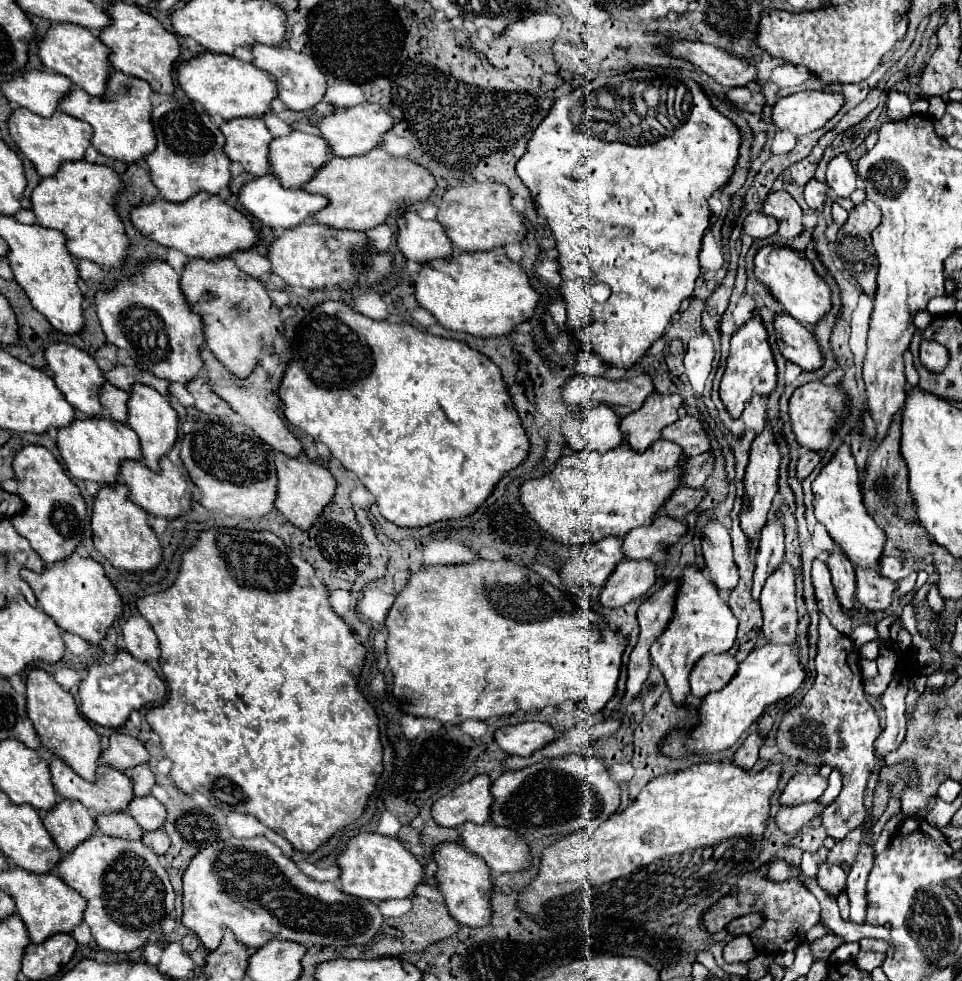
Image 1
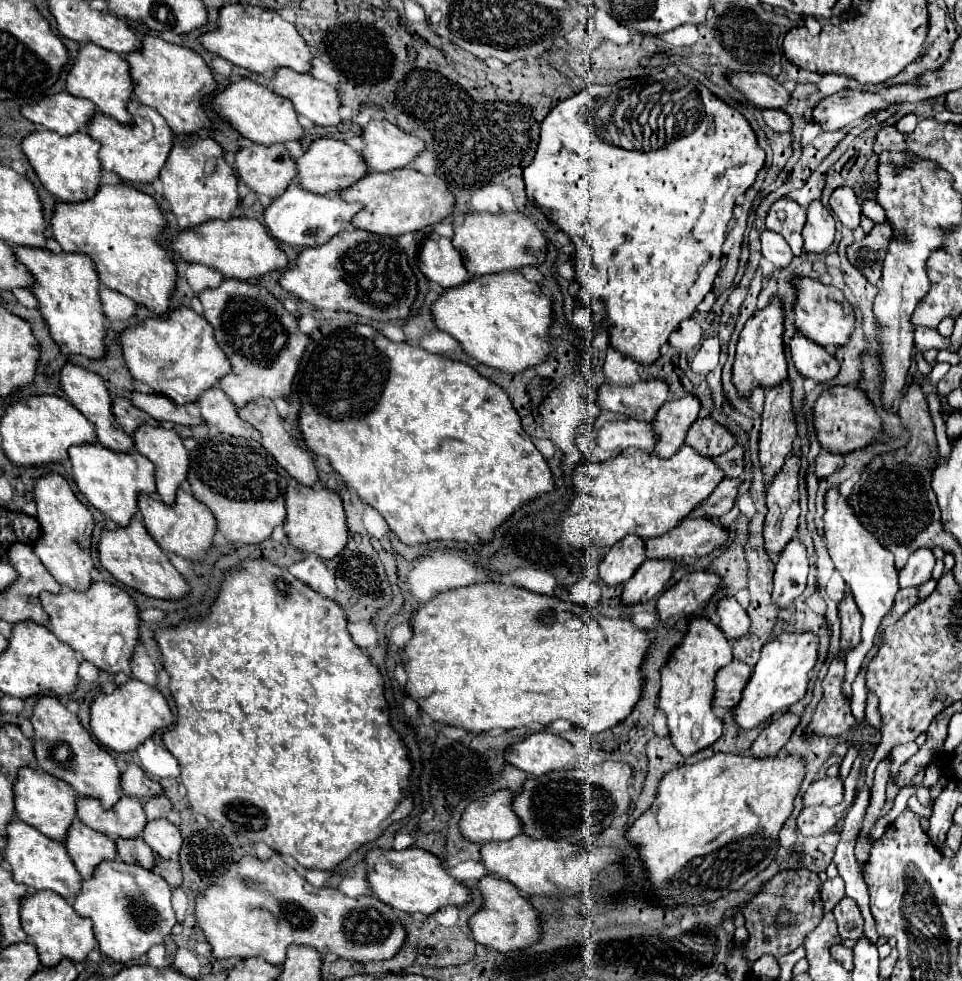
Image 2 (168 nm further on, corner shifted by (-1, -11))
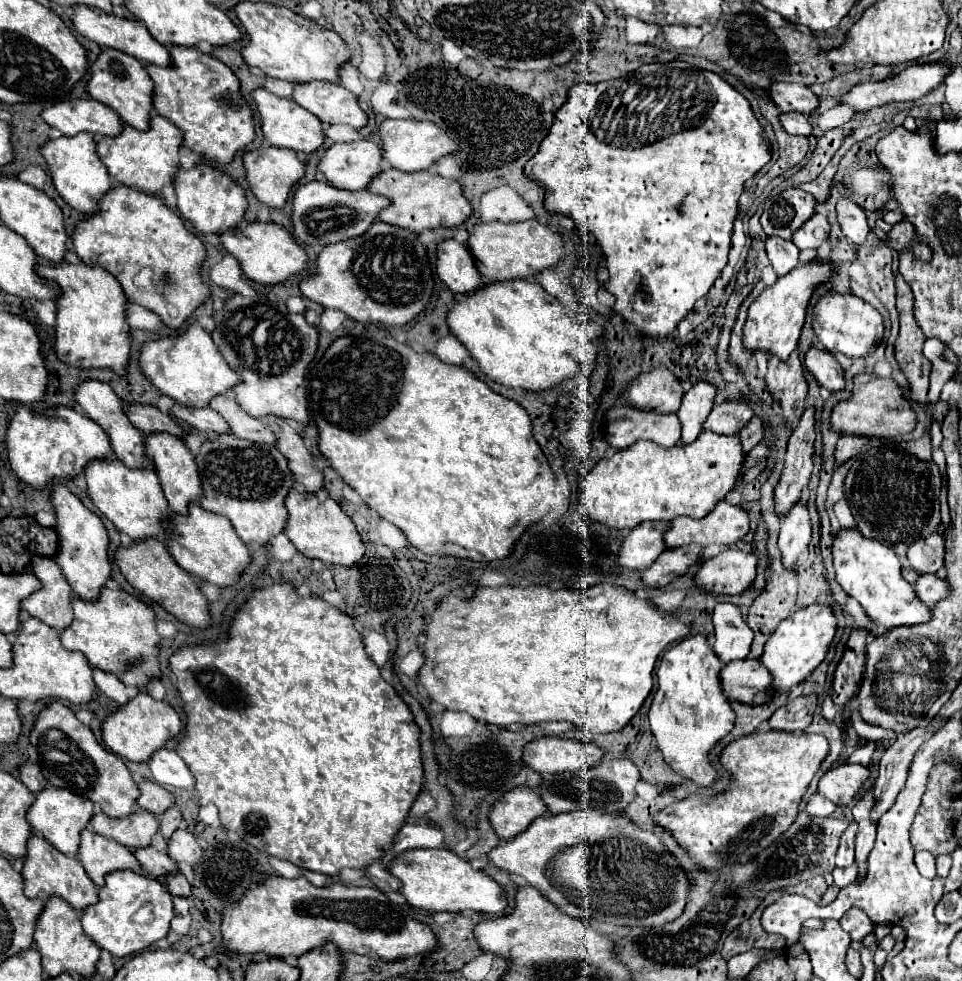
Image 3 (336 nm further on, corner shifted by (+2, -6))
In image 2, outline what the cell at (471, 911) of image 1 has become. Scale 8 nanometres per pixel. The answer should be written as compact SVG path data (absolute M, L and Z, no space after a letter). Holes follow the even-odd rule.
M482 877L480 879L480 891L484 895L484 907L470 919L470 931L476 943L486 945L488 949L508 953L508 951L522 951L524 947L532 947L532 943L538 943L542 937L542 919L540 913L532 907L528 899L520 895L520 891L496 877Z

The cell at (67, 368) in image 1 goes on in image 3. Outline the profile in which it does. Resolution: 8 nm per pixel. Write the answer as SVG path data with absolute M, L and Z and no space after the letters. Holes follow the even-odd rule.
M87 380L87 382L81 382L77 384L75 388L75 400L79 404L79 408L83 410L85 416L89 416L93 422L97 422L99 426L103 426L105 434L109 436L109 442L111 442L111 450L113 454L125 462L125 466L129 468L139 468L143 466L145 462L145 454L143 454L143 436L137 428L133 428L133 424L129 422L129 418L125 416L125 410L123 410L123 404L121 400L115 396L113 388L105 382L99 382L99 380Z

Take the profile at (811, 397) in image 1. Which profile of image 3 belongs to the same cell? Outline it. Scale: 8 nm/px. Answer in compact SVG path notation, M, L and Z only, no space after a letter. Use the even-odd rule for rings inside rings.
M857 374L853 378L853 390L849 400L835 404L831 412L831 428L845 436L865 436L865 438L889 438L899 434L909 434L915 428L915 412L909 402L901 396L901 390L891 378L877 378L873 374Z

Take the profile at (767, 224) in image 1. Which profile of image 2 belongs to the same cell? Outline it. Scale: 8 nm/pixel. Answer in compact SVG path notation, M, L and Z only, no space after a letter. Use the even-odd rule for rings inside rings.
M764 231L760 235L760 241L762 241L762 255L768 261L772 261L778 269L790 265L790 261L792 261L794 255L792 255L788 243L782 239L782 235L772 233L772 231Z

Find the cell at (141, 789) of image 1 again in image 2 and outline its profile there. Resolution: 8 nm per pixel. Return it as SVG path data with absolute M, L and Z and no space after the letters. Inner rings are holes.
M154 797L154 799L146 799L144 801L144 811L148 815L150 821L154 819L166 819L168 813L172 811L172 803L168 801L168 797Z

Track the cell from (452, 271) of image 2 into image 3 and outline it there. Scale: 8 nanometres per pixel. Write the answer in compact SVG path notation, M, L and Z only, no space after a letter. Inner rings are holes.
M455 238L443 240L437 248L437 276L455 294L467 294L481 286L473 256Z

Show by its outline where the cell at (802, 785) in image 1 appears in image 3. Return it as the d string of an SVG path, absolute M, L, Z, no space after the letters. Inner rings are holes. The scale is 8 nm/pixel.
M841 764L821 776L817 794L829 798L835 804L849 804L861 790L863 782L869 778L869 768L859 764Z

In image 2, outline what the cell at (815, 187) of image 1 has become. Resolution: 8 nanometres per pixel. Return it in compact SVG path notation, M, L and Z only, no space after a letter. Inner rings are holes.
M814 201L808 207L808 219L804 225L804 251L824 253L834 241L834 217L820 203Z

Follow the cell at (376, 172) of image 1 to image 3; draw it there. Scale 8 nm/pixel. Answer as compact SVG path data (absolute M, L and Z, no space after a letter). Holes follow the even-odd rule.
M385 168L383 172L379 172L373 178L373 182L369 182L367 190L391 200L391 204L377 214L377 218L381 222L405 228L415 234L419 234L421 230L431 230L431 228L439 228L439 226L443 226L443 228L459 226L471 214L471 204L463 196L459 182L431 174L429 170L409 174L409 172L401 172L397 168Z

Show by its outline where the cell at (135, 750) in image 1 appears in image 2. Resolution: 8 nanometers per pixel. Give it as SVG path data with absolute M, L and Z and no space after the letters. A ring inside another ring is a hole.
M130 763L128 769L122 773L122 791L128 797L136 799L150 799L162 795L162 787L154 783L138 765Z

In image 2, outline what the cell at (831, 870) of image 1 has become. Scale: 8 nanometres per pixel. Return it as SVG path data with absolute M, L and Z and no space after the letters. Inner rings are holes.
M844 897L834 909L834 917L836 917L838 933L842 939L860 939L864 919L860 915L856 901L852 901L850 897Z

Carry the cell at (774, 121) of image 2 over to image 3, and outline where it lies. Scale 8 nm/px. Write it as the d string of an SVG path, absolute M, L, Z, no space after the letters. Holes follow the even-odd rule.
M779 114L779 122L789 134L803 134L803 136L811 134L809 118L803 114Z

